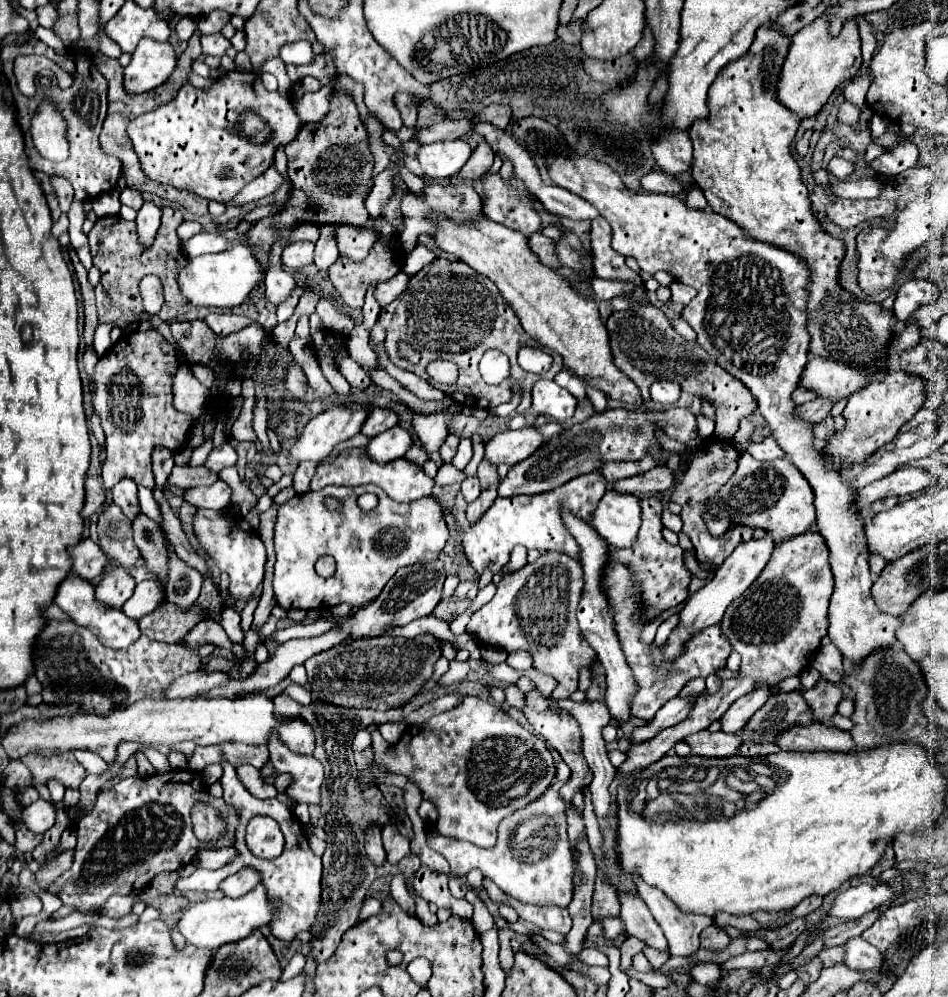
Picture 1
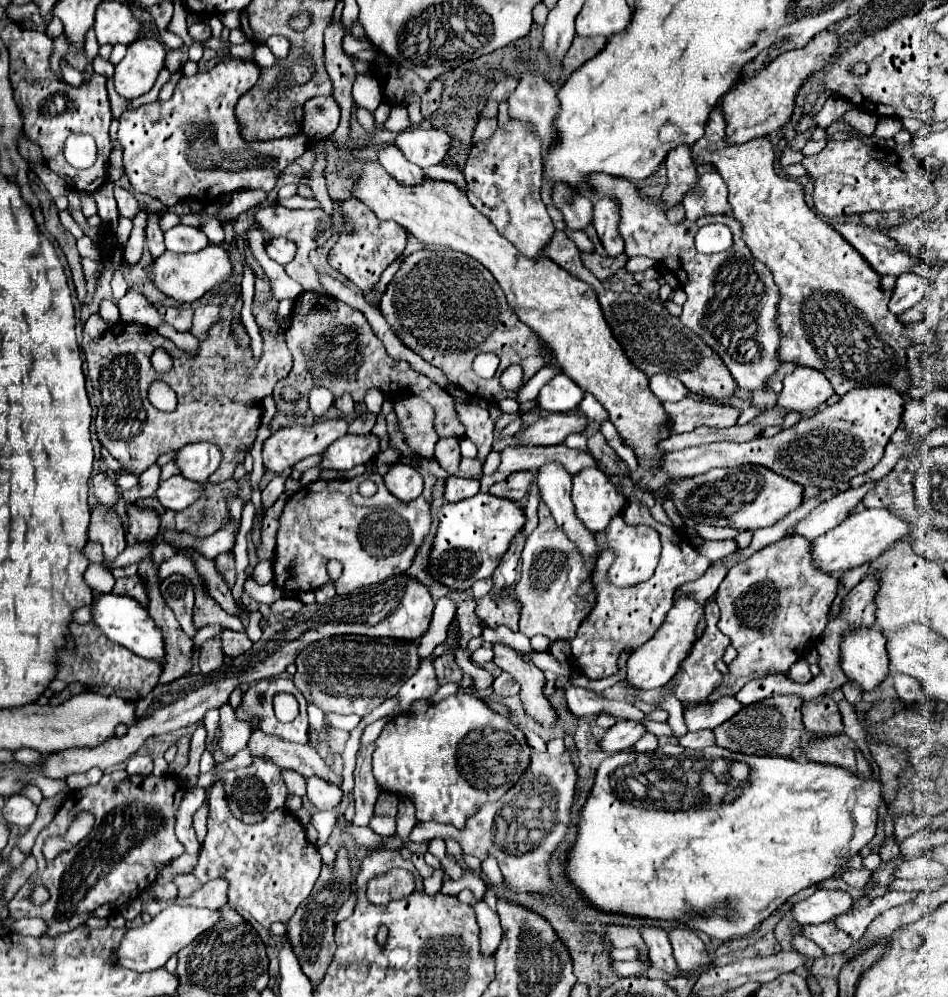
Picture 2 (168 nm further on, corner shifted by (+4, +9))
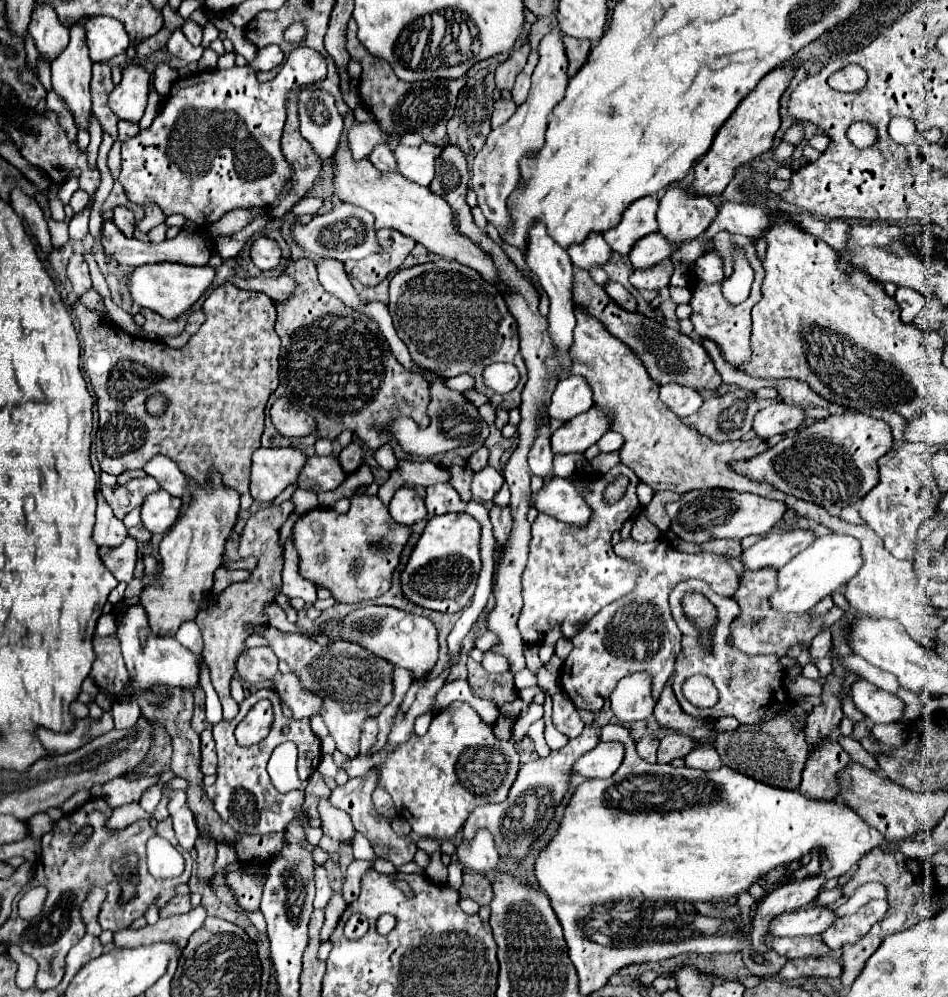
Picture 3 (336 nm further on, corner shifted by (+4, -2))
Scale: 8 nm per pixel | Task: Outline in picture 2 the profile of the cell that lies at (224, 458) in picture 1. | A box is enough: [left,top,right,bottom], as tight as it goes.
[175,443,221,483]

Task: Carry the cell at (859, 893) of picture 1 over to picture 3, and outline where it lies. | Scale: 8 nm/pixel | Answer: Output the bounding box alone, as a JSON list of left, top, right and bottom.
[769,908,837,936]

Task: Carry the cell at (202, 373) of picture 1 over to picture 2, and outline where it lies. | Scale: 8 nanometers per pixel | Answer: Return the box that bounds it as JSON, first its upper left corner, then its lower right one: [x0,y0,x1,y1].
[157,323,199,353]

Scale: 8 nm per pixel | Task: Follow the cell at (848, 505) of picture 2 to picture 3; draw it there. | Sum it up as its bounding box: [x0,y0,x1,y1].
[739,530,815,570]

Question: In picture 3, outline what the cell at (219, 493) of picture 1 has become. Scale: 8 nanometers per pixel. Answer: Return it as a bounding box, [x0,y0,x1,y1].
[141,492,181,534]

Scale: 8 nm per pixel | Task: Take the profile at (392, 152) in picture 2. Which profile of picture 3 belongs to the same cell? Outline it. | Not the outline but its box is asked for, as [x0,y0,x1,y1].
[369,144,397,172]

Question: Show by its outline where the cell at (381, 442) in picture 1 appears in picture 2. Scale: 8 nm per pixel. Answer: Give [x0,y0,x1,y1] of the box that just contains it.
[321,433,379,471]

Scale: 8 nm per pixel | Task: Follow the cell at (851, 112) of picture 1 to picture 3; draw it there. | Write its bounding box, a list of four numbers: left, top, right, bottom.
[773,142,795,164]

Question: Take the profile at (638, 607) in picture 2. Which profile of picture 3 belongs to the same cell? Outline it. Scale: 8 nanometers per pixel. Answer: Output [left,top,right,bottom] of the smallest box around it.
[561,538,739,712]

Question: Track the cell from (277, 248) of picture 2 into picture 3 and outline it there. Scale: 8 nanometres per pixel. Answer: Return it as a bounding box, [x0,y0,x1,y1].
[249,236,281,270]

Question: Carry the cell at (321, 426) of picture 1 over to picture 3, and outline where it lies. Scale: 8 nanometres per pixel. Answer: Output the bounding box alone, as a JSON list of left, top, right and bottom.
[251,448,307,504]

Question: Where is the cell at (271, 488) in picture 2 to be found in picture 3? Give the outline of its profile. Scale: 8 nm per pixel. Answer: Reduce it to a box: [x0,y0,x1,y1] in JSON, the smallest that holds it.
[197,500,293,720]

